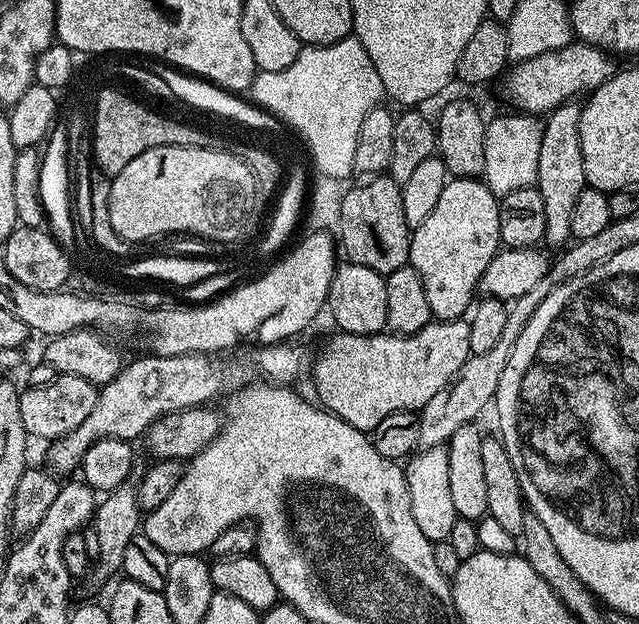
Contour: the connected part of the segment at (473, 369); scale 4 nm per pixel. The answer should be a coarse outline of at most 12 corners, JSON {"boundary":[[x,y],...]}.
{"boundary":[[534,308],[506,313],[504,334],[471,354],[421,408],[422,438],[449,441],[498,395],[500,374]]}

